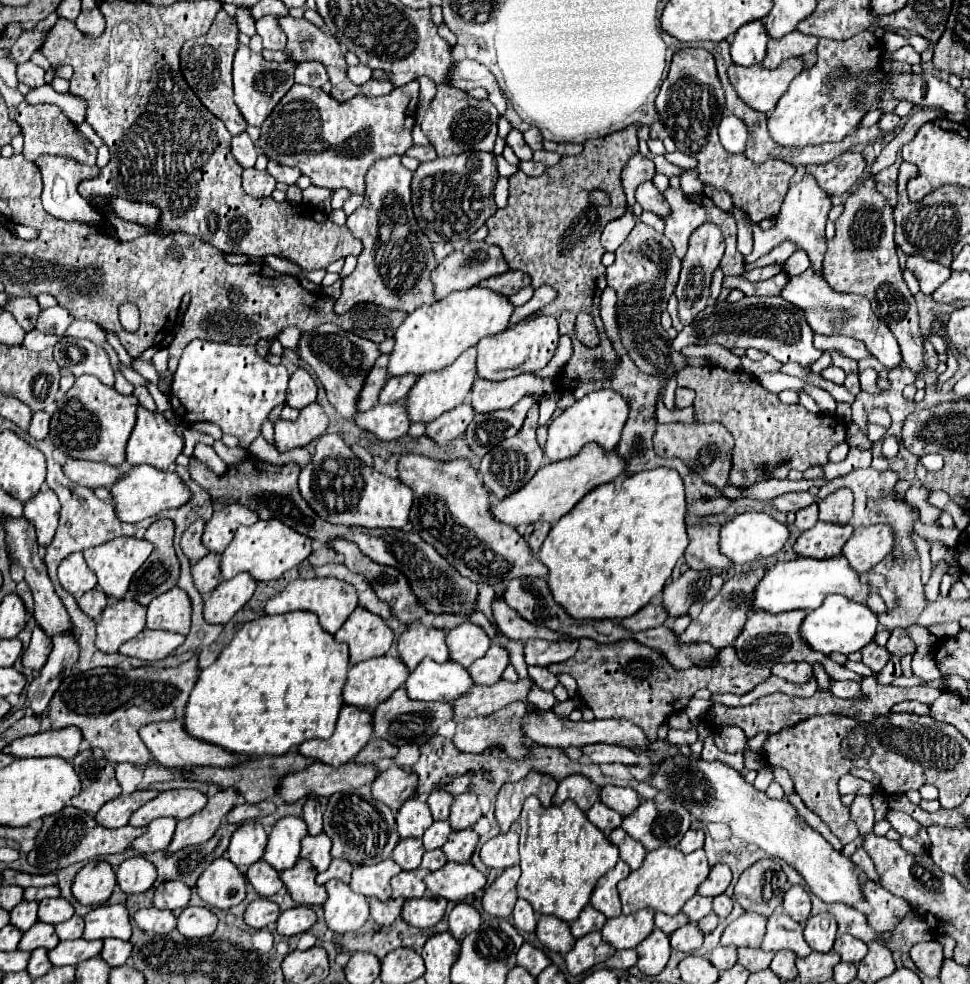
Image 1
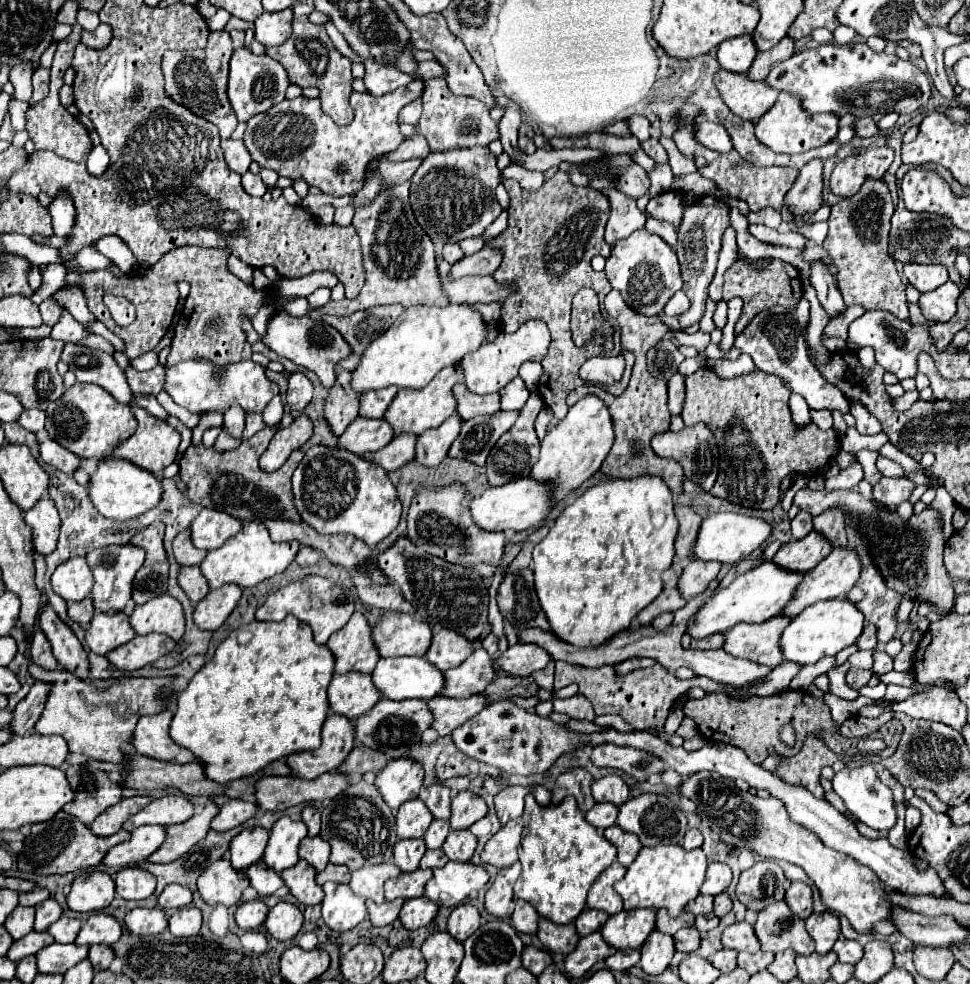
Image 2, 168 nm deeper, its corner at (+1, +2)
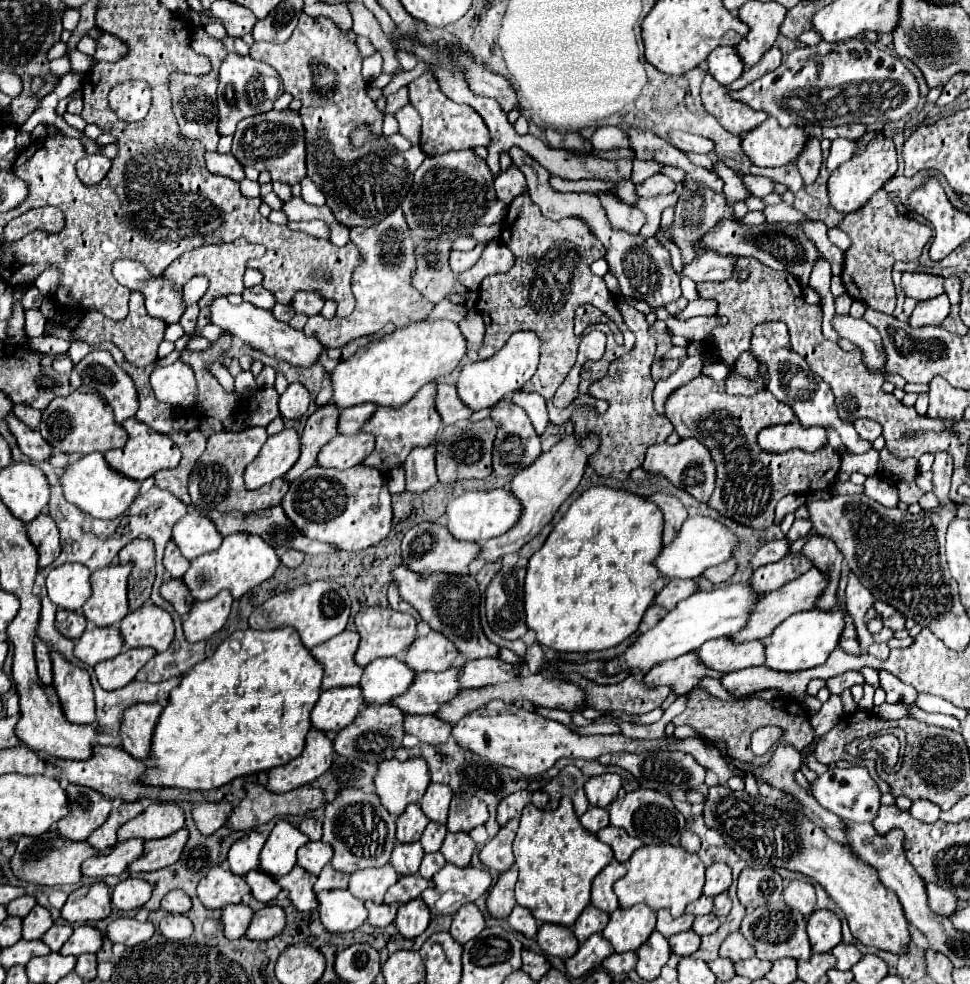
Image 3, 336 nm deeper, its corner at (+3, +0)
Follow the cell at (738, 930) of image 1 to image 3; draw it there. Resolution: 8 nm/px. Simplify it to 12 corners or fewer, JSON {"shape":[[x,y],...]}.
{"shape":[[733,932],[719,948],[721,958],[753,958],[753,946]]}

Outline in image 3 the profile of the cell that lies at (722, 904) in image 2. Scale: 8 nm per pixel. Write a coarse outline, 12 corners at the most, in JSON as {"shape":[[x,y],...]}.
{"shape":[[727,892],[715,896],[713,914],[725,918],[731,910]]}

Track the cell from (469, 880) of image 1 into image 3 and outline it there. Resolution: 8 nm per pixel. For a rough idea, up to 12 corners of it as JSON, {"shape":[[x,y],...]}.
{"shape":[[445,864],[421,894],[431,914],[455,914],[491,886],[489,872]]}

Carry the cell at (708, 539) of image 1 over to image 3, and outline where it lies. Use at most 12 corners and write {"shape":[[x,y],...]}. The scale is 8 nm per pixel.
{"shape":[[663,492],[647,496],[663,512],[663,544],[687,518],[685,506]]}

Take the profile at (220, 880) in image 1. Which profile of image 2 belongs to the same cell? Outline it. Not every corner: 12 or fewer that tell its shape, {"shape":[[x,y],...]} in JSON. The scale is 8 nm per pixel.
{"shape":[[227,858],[197,880],[211,906],[235,906],[247,886]]}

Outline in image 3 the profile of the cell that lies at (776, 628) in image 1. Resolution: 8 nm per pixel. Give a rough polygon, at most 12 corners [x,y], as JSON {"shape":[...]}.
{"shape":[[715,638],[697,648],[699,664],[735,672],[765,662],[763,642]]}

